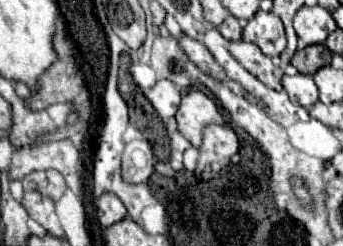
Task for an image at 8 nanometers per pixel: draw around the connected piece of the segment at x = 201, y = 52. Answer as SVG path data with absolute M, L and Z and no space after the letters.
M182 34L180 46L184 48L184 52L188 54L188 58L190 58L194 64L198 64L198 66L208 66L210 72L224 82L224 74L220 74L220 66L216 66L216 62L212 62L212 54L208 54L208 50L204 50L204 46L200 46L200 42L192 42L192 38L188 38L186 34Z

